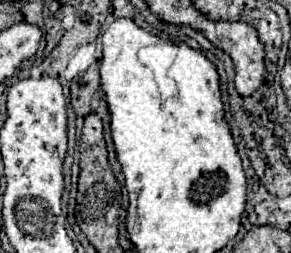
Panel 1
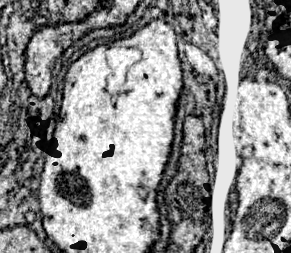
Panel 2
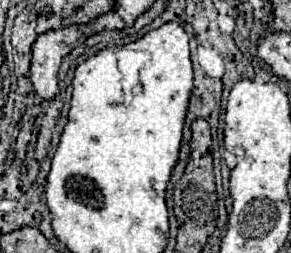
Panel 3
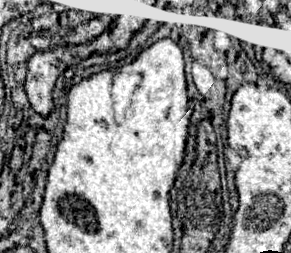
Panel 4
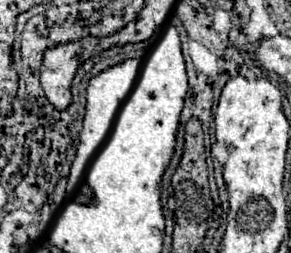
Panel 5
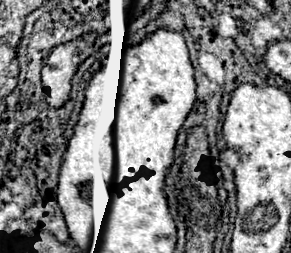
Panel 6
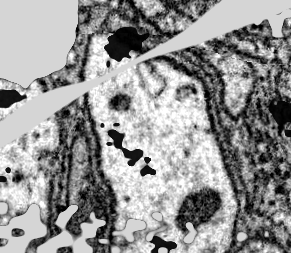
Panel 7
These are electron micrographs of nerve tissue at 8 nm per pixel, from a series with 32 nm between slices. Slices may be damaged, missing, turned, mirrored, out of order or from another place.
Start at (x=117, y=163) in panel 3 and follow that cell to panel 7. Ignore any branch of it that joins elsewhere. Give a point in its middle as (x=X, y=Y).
(x=175, y=209)

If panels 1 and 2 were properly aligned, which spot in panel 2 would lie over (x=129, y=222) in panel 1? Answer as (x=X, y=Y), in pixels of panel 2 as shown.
(x=153, y=221)

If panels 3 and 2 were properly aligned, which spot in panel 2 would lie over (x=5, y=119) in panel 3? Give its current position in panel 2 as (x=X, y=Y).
(x=1, y=119)

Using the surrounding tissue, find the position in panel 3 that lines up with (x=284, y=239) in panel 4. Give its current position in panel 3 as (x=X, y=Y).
(x=279, y=247)

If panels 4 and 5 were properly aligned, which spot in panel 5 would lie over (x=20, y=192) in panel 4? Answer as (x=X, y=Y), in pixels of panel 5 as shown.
(x=41, y=185)

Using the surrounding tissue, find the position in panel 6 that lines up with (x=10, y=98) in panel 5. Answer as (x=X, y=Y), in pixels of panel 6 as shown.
(x=6, y=94)

